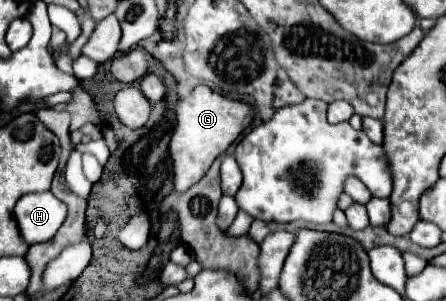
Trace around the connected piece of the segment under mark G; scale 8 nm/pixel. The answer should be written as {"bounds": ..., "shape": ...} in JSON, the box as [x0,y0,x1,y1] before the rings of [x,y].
{"bounds":[168,85,254,193],"shape":[[[198,85],[188,97],[180,99],[176,105],[176,131],[168,143],[168,153],[174,167],[174,191],[184,193],[192,185],[196,185],[212,161],[224,153],[238,135],[250,125],[254,109],[242,101],[226,99],[206,85]]]}

